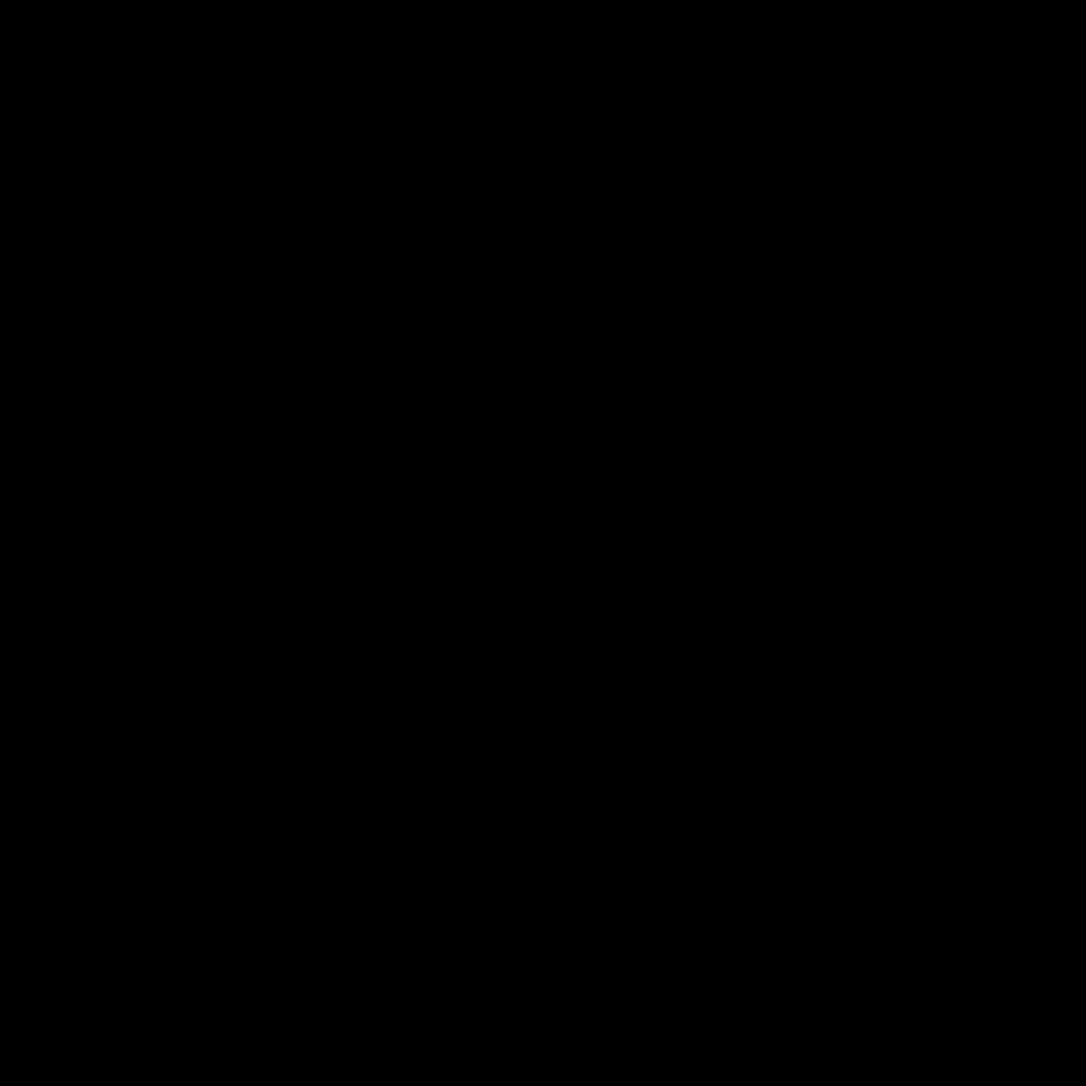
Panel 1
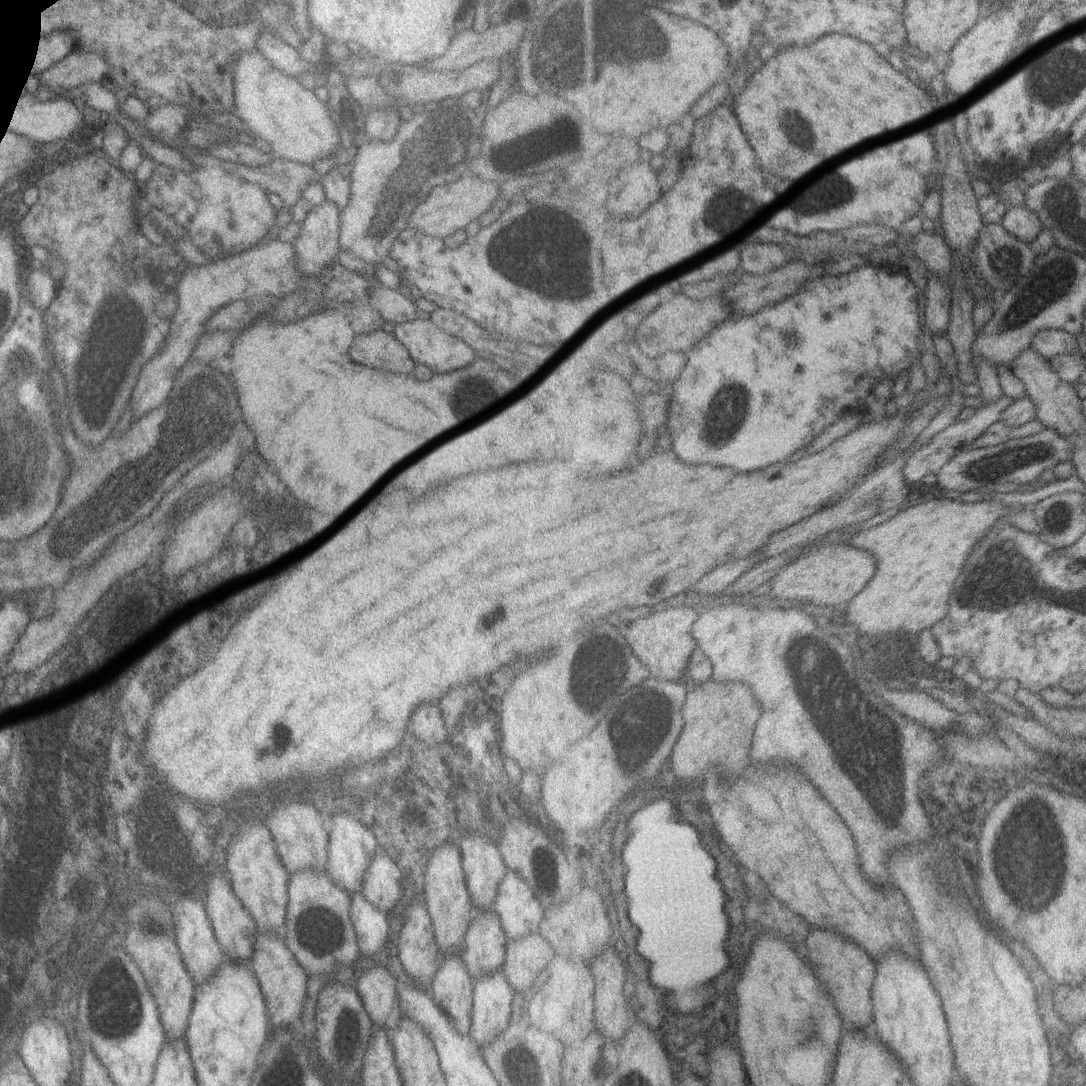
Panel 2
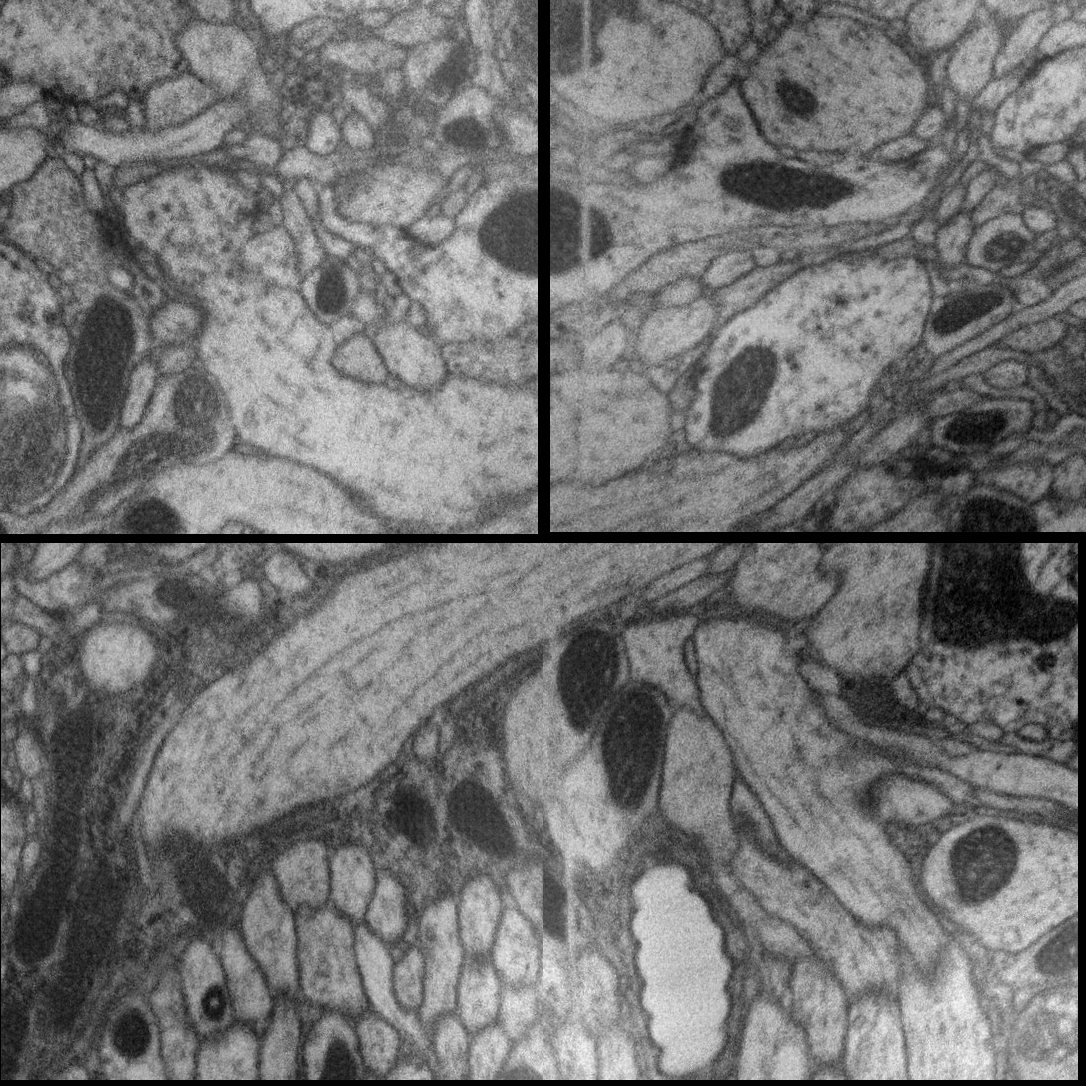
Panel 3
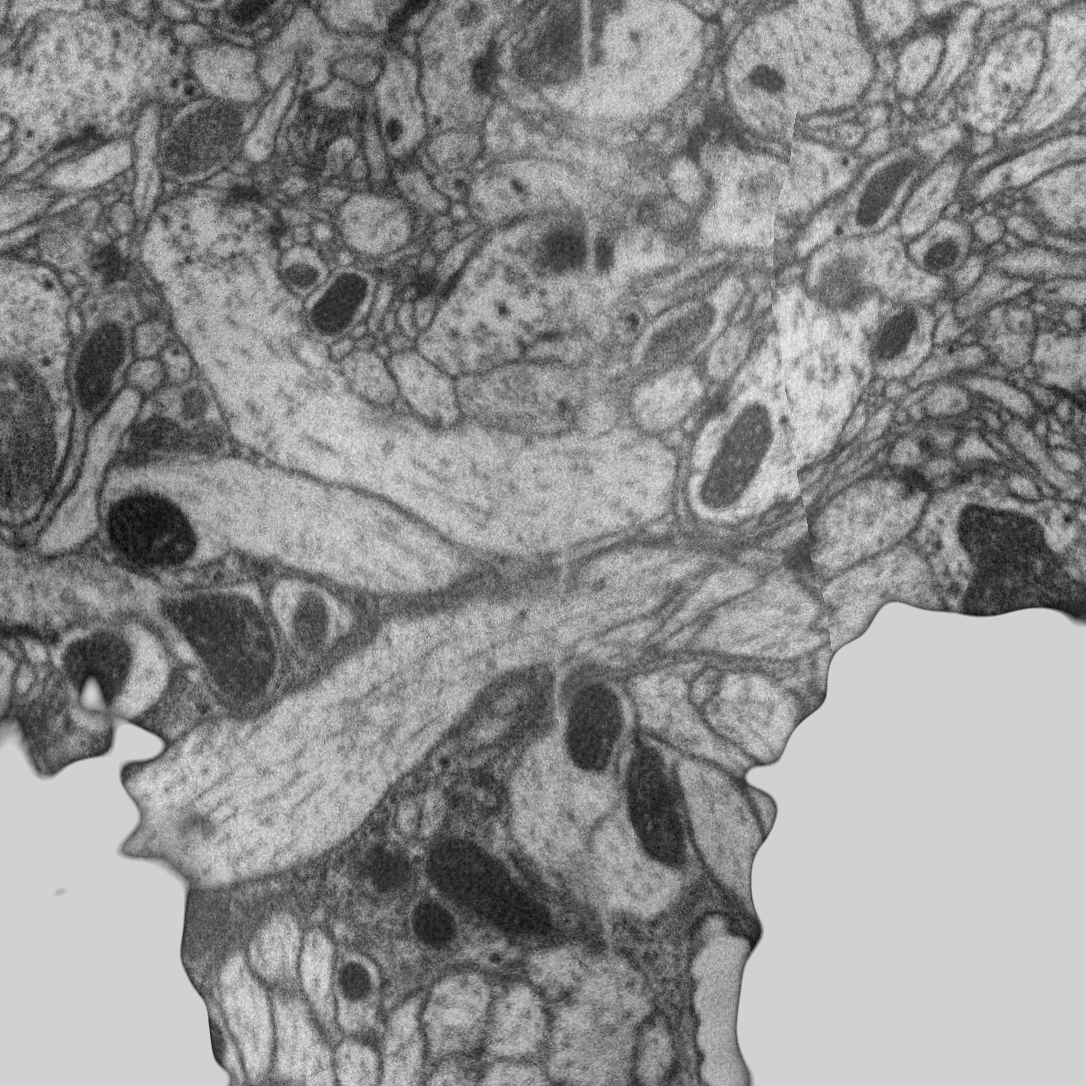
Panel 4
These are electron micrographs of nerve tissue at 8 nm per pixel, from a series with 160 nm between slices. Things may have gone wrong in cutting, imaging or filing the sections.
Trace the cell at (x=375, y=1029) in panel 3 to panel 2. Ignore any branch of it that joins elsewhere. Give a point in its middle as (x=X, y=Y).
(x=379, y=989)

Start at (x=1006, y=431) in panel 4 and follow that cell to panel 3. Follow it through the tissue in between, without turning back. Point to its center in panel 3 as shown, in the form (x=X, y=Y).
(x=1072, y=479)

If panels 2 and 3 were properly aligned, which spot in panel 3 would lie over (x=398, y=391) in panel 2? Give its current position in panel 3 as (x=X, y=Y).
(x=365, y=388)

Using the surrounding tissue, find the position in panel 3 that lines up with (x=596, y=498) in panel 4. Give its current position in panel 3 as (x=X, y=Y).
(x=600, y=453)

